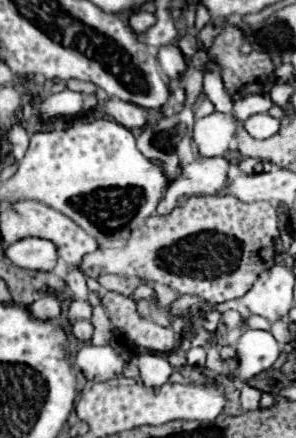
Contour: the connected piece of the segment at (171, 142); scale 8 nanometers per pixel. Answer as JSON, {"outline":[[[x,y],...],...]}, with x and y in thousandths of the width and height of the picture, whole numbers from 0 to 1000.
{"outline":[[[642,155],[615,187],[615,196],[628,201],[628,228],[622,228],[615,251],[588,256],[581,265],[547,265],[520,283],[493,283],[473,297],[473,306],[459,311],[459,333],[473,338],[473,347],[520,374],[541,374],[554,388],[554,402],[568,402],[568,434],[527,475],[534,489],[568,489],[601,466],[601,457],[622,447],[743,443],[770,416],[770,388],[777,388],[770,361],[764,356],[736,356],[736,361],[676,356],[669,333],[649,315],[655,242],[669,233],[669,219],[682,215],[682,178],[689,178],[689,169],[676,160]]]}

